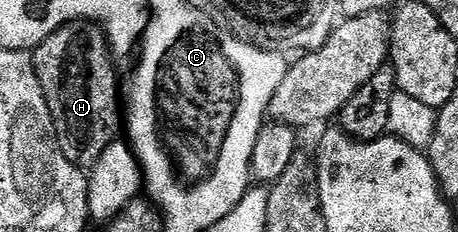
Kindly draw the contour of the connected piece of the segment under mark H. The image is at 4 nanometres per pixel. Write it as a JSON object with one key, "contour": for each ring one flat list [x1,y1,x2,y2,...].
{"contour":[[77,20,53,32,32,55,64,158,83,170,93,168,100,154,119,139,118,128,120,132,124,124,120,104,118,108,116,57,105,30,88,20]]}

